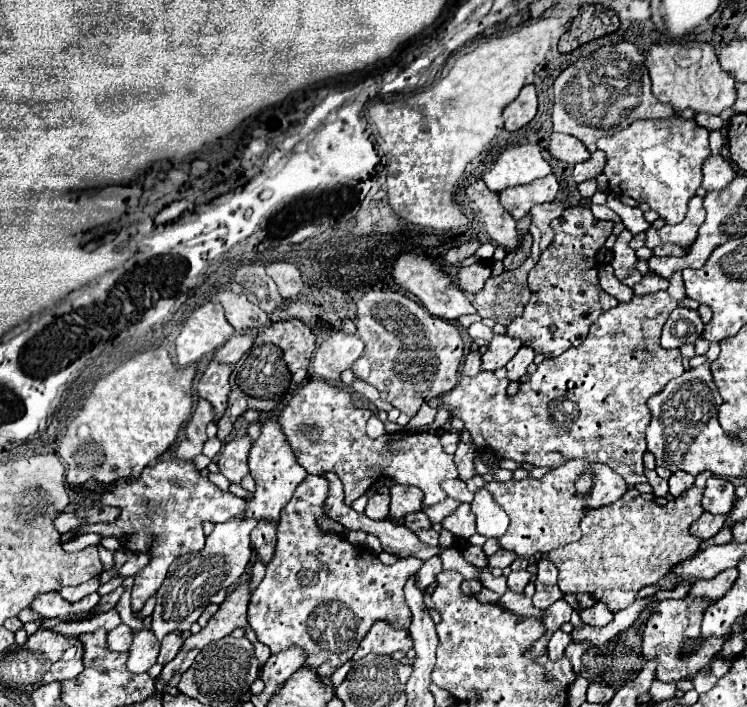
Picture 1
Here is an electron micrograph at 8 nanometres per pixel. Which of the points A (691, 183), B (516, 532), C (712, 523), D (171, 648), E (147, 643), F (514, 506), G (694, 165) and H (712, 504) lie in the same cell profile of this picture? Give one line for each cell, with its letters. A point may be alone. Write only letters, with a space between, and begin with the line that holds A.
A G
B F
C
D
E
H

